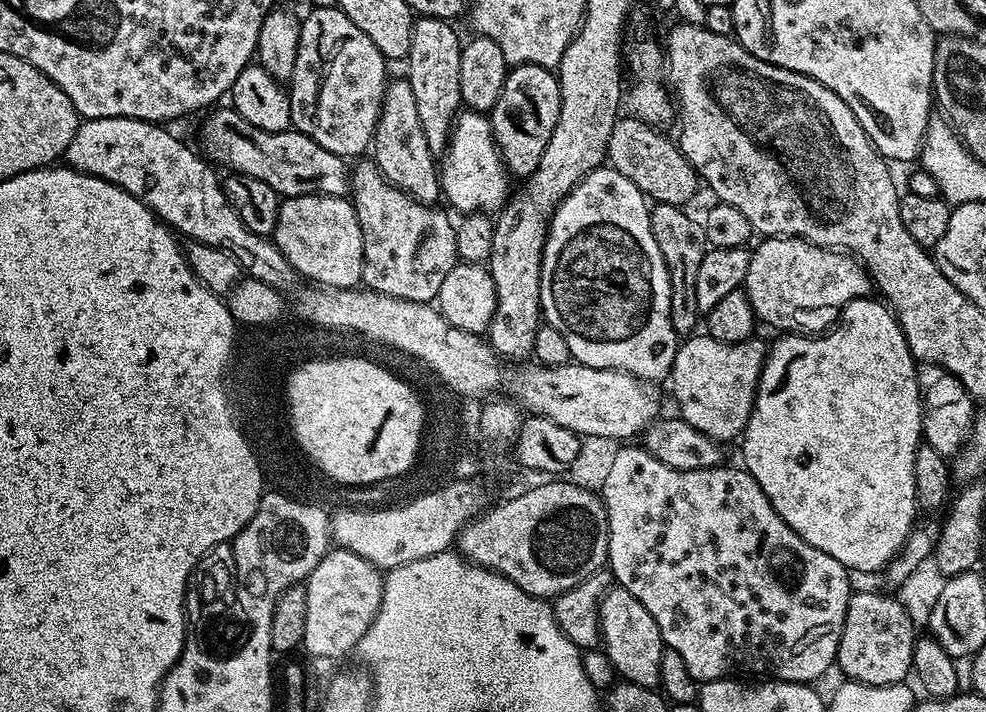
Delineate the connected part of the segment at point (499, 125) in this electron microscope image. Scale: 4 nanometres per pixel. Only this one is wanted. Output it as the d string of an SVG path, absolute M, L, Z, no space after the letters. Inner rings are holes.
M518 64L509 71L490 119L496 147L515 175L516 172L521 178L532 175L546 150L546 142L550 142L550 134L554 134L554 126L558 126L559 113L560 81L553 69L537 64Z

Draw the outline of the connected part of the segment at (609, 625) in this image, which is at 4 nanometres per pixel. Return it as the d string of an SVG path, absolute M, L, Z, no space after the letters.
M613 586L600 602L600 638L602 649L615 668L615 675L629 684L656 688L660 683L662 654L666 647L658 622L650 618L650 610L630 594L630 590Z

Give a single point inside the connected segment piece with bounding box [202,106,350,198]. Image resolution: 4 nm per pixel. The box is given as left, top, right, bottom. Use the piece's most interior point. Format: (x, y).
(290, 162)

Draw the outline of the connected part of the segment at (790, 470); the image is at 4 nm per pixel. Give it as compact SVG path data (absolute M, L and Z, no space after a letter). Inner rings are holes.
M865 298L852 300L839 313L840 321L836 328L829 327L823 334L784 334L781 340L769 347L768 357L764 359L764 369L756 387L756 397L750 418L742 433L744 440L743 467L758 482L764 491L764 497L774 506L774 510L810 546L830 554L842 566L856 572L876 572L888 565L900 552L914 525L918 520L918 507L915 498L914 458L922 445L924 430L924 407L920 405L920 383L916 377L918 361L912 357L910 346L900 328L891 307L879 299Z

